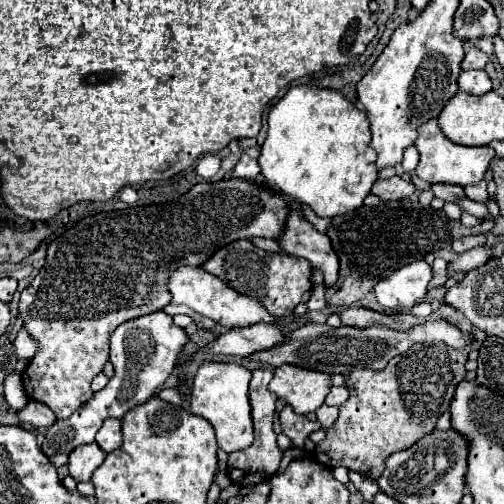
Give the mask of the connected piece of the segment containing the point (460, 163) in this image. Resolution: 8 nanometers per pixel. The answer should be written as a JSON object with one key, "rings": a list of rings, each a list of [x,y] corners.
{"rings":[[[430,119],[418,127],[418,139],[414,141],[418,153],[420,153],[420,163],[416,167],[416,175],[424,179],[426,183],[458,183],[458,185],[470,185],[478,183],[484,179],[484,173],[494,159],[492,147],[464,147],[458,143],[452,143],[438,127],[436,119]]]}

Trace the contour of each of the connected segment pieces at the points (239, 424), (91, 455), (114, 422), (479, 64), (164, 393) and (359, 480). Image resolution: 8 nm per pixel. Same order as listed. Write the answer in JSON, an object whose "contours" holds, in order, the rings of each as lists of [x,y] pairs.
{"contours":[[[[220,361],[202,363],[192,383],[190,413],[204,417],[214,427],[218,447],[226,453],[246,449],[254,441],[248,383],[250,383],[250,371],[244,365],[220,363]]],[[[96,443],[76,447],[76,451],[70,453],[70,461],[68,461],[70,475],[76,481],[90,481],[94,469],[98,469],[104,459],[106,459],[106,453]]],[[[106,419],[100,431],[96,433],[96,443],[108,453],[114,451],[122,445],[122,429],[120,429],[120,419]]],[[[472,47],[472,49],[468,49],[468,53],[466,53],[464,61],[462,61],[462,69],[464,71],[468,71],[468,69],[484,69],[486,63],[488,63],[488,57],[480,49]]],[[[176,387],[158,391],[158,397],[160,397],[160,399],[164,399],[164,401],[168,401],[168,403],[174,403],[174,405],[182,405],[182,401],[184,401],[182,393],[180,393]]],[[[350,471],[350,481],[356,485],[356,489],[362,493],[362,497],[366,501],[370,501],[370,503],[374,501],[374,495],[380,491],[380,487],[378,487],[378,483],[374,479],[368,479],[368,477],[360,475],[360,473]]]]}

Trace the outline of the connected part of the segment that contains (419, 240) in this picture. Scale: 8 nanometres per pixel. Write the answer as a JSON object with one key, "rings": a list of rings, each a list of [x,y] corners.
{"rings":[[[400,199],[388,201],[378,207],[360,207],[350,211],[348,215],[332,217],[328,227],[328,237],[332,239],[334,251],[340,259],[340,281],[326,289],[326,301],[334,307],[348,307],[366,297],[368,291],[374,289],[380,277],[388,275],[388,271],[396,271],[396,267],[424,259],[426,253],[436,253],[440,249],[448,249],[450,243],[464,235],[486,233],[490,227],[484,227],[488,221],[476,227],[464,227],[460,221],[448,219],[442,211],[432,207],[422,207],[416,199]]]}

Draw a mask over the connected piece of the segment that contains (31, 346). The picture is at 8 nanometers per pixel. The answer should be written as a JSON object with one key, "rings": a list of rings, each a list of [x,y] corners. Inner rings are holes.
{"rings":[[[22,327],[22,329],[18,331],[16,341],[14,341],[14,355],[16,355],[16,359],[26,359],[26,361],[30,361],[36,353],[38,353],[38,343],[36,343],[36,341],[30,337],[30,333]]]}

